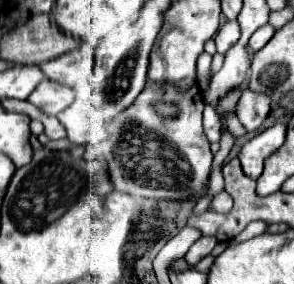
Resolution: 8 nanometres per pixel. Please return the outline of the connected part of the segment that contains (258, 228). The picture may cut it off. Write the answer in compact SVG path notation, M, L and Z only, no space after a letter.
M252 221L240 235L236 235L230 243L236 243L236 241L244 241L244 239L252 239L252 237L256 237L256 235L262 235L262 233L266 233L266 229L268 229L268 223L266 221Z

